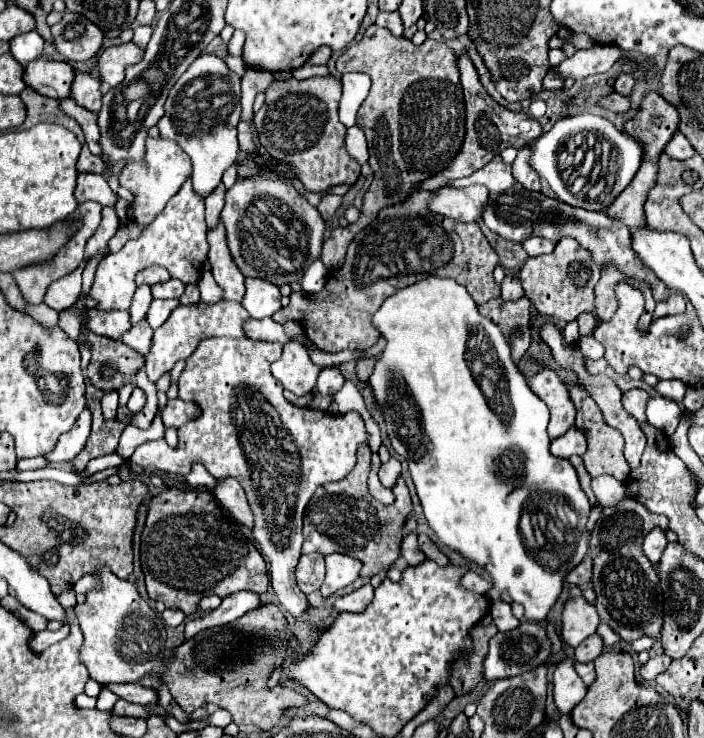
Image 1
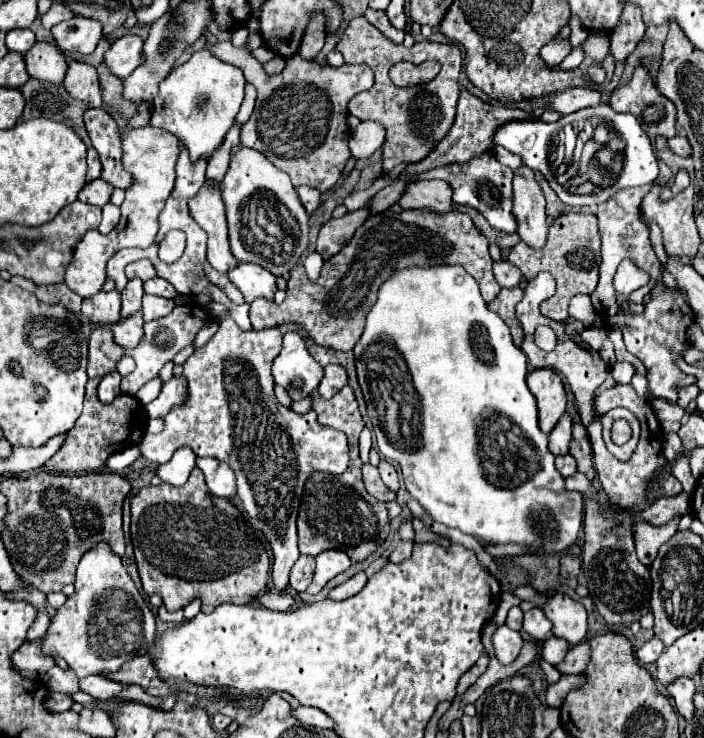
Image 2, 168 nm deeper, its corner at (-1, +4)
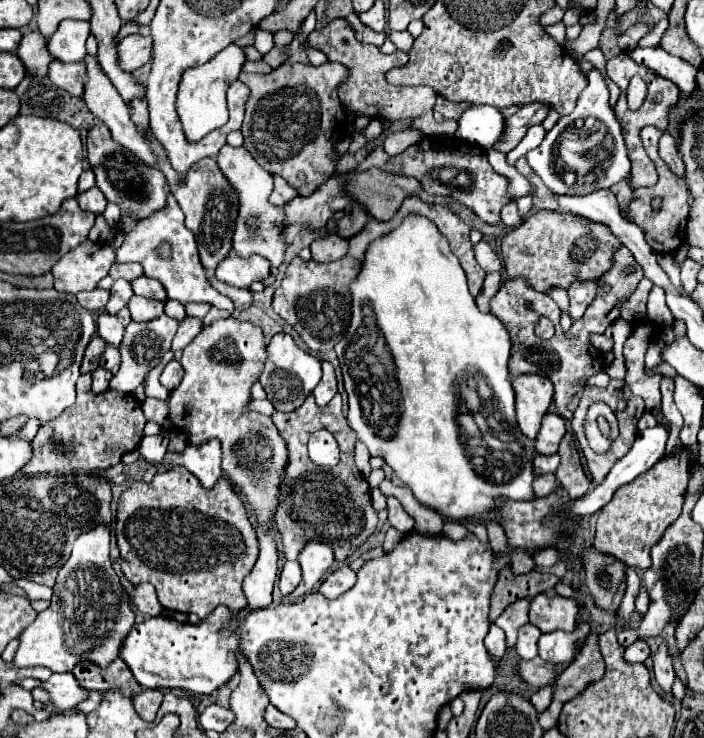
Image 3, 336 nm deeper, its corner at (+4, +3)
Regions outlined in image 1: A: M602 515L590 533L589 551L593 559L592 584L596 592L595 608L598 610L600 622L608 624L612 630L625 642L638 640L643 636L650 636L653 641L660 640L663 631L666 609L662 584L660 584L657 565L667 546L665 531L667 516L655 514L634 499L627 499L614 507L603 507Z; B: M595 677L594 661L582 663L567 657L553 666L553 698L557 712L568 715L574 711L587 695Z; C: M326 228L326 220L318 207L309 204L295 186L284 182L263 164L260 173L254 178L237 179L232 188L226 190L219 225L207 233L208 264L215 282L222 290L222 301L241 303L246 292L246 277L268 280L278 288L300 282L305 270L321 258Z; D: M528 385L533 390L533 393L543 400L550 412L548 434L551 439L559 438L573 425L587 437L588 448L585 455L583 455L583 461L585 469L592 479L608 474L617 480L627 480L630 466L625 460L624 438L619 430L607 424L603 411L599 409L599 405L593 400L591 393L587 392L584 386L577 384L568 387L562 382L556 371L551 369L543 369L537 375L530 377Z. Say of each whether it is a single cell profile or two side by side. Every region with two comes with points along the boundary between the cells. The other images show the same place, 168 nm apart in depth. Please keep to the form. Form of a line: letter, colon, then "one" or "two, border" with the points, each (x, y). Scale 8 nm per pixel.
A: two, border (661, 528), (655, 526), (642, 541), (642, 550), (656, 565)
B: two, border (574, 661), (574, 670), (588, 685)
C: two, border (220, 220), (225, 229), (225, 239), (230, 256), (245, 277)
D: two, border (568, 387), (568, 396), (575, 409), (574, 424)

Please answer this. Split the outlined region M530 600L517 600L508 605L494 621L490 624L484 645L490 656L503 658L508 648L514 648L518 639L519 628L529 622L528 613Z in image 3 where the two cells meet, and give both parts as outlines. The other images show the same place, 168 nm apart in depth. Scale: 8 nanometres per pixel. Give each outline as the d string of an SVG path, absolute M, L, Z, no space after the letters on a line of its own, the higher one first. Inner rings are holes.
M517 600L514 604L508 605L494 621L505 632L508 648L514 648L518 639L519 628L529 622L528 613L530 600Z
M490 624L490 629L485 637L484 645L488 654L490 654L490 656L495 656L495 658L503 658L508 651L505 632L494 624Z

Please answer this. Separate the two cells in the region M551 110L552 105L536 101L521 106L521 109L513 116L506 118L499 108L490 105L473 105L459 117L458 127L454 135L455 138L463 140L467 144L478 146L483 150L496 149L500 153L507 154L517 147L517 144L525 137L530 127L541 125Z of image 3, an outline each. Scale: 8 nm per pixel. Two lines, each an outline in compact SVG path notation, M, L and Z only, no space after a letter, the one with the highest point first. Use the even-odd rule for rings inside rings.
M540 101L521 106L521 109L513 116L506 118L506 130L503 140L492 149L496 149L500 153L509 153L517 147L517 144L525 137L530 127L543 123L551 110L552 105L542 104Z
M473 105L458 119L455 138L467 144L478 146L483 150L503 140L506 130L506 117L499 108L490 105Z

